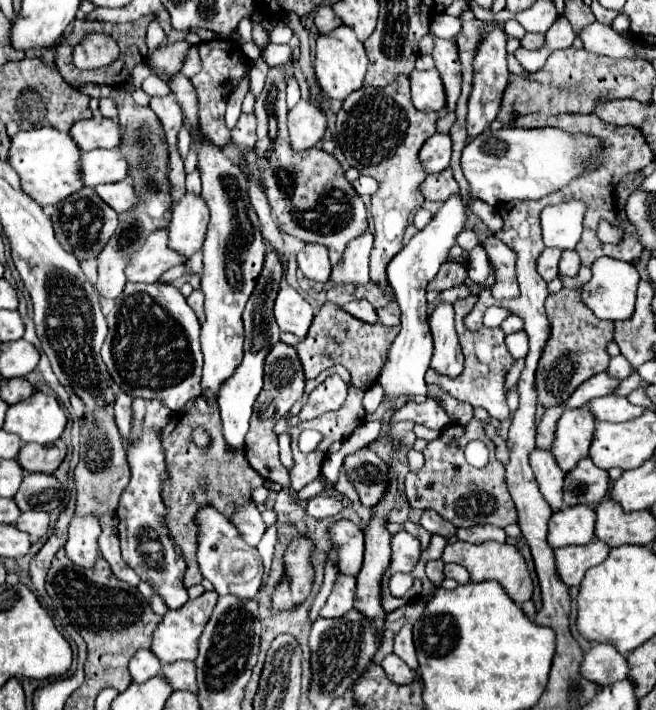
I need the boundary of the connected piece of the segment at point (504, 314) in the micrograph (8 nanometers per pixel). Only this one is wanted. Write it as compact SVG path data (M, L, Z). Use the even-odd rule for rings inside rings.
M494 306L494 308L488 308L488 310L486 310L486 314L484 314L484 324L486 324L486 326L500 326L508 316L510 316L510 310L500 308L500 306Z

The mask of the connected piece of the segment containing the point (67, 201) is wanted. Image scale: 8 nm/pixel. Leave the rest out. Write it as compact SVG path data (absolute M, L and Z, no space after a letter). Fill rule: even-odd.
M82 188L76 194L64 198L64 202L58 202L54 206L52 222L56 240L64 246L64 250L74 254L78 260L88 260L96 258L96 254L100 254L100 250L112 238L118 224L118 214L108 204L102 202L102 198L94 192L94 188Z

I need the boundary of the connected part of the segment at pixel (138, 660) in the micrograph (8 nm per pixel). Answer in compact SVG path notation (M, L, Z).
M150 648L138 650L130 660L130 674L132 674L134 682L146 682L148 678L156 676L160 672L160 668L162 668L162 664Z

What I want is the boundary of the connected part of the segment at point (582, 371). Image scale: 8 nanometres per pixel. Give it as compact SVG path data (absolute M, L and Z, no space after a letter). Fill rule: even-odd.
M562 288L560 292L550 294L546 300L546 314L552 326L552 334L536 370L536 424L540 422L546 408L564 404L584 380L608 368L610 356L606 352L606 344L612 340L614 324L596 318L582 302L580 292L580 288Z

